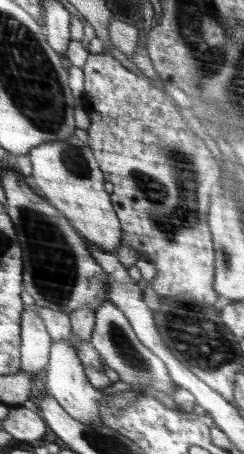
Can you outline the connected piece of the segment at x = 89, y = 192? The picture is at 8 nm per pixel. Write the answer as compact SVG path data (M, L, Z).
M74 135L67 141L52 141L30 153L33 179L43 195L59 208L80 233L105 251L117 253L124 241L124 227L112 202L112 193L105 189L105 172L91 145Z

